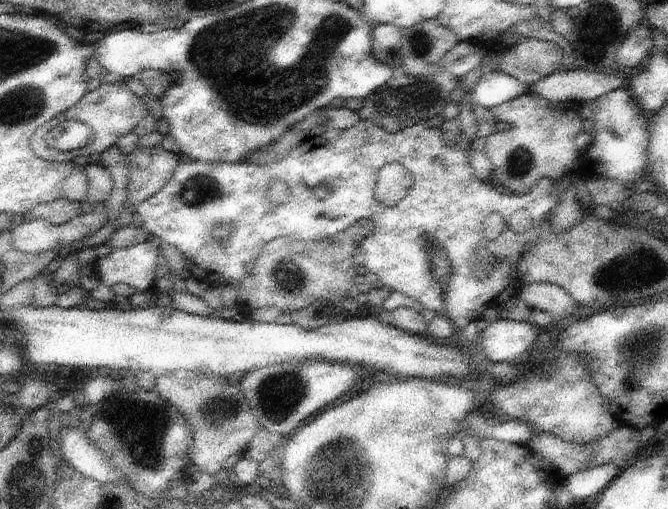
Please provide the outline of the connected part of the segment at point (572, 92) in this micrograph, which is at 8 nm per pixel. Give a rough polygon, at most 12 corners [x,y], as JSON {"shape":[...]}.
{"shape":[[571,68],[529,84],[550,102],[594,99],[624,86],[612,73]]}

